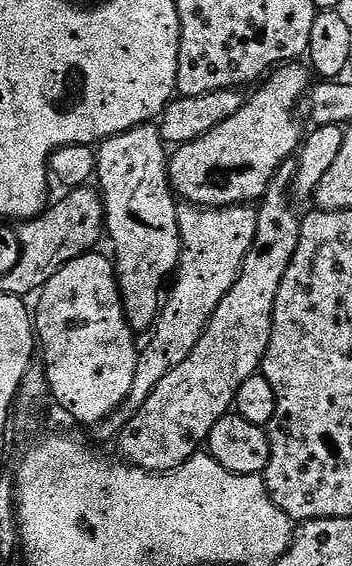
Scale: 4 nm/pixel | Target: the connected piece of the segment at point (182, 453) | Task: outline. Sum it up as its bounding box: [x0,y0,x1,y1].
[118,159,301,473]

